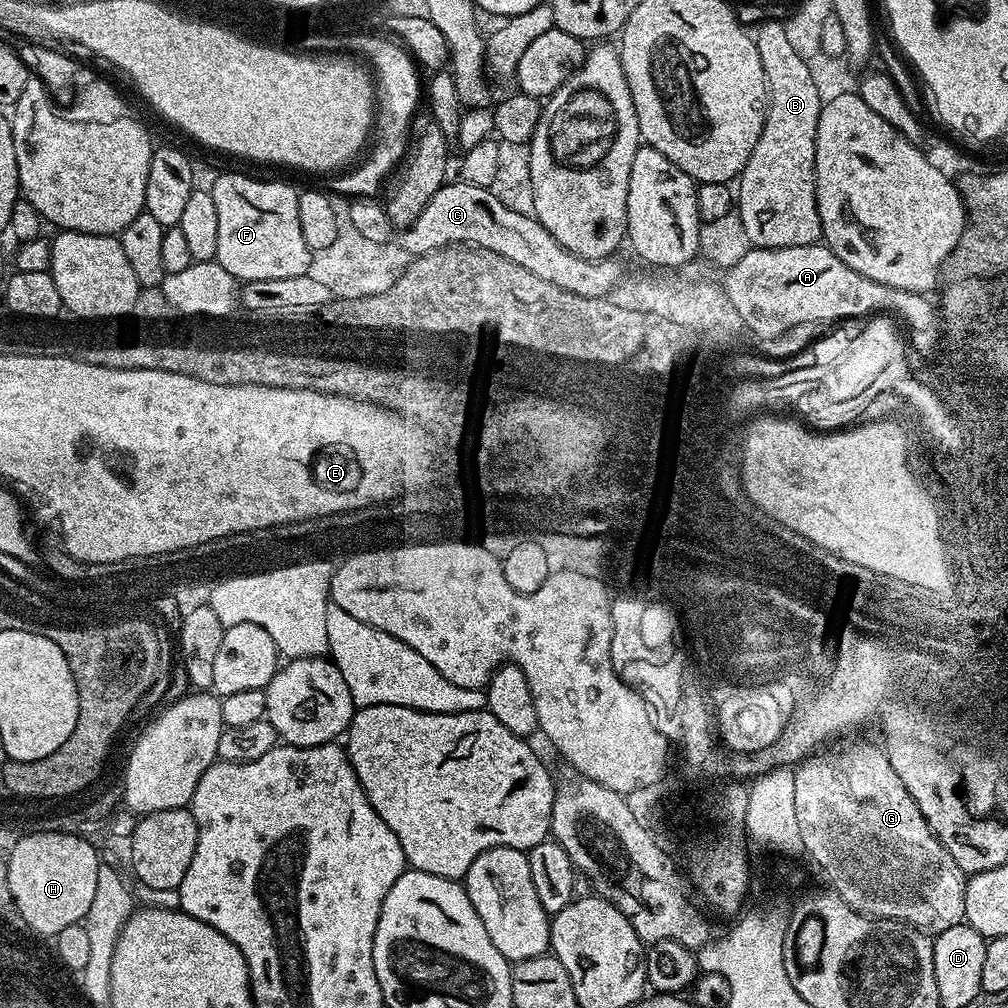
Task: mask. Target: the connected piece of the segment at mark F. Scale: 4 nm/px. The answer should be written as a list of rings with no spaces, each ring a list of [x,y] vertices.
[[[225,171],[212,190],[214,207],[218,213],[218,250],[215,261],[229,271],[238,282],[298,278],[307,276],[313,252],[302,238],[302,225],[298,223],[300,192],[280,180],[255,180],[240,172]]]

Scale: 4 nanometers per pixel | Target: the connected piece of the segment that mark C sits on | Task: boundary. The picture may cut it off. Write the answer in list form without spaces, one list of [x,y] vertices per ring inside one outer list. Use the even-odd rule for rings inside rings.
[[[463,182],[445,183],[426,202],[422,214],[409,228],[399,233],[398,244],[412,256],[438,251],[448,245],[485,248],[502,254],[510,262],[530,270],[537,278],[558,286],[570,294],[586,298],[607,297],[608,292],[624,276],[624,268],[616,258],[591,260],[580,257],[557,242],[554,234],[542,226],[535,215],[516,213],[500,201],[491,188]]]

